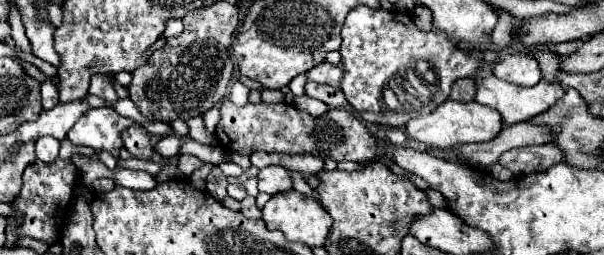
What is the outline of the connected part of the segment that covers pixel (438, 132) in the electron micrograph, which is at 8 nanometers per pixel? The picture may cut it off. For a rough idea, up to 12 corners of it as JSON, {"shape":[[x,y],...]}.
{"shape":[[447,99],[405,125],[435,149],[491,141],[497,109]]}

